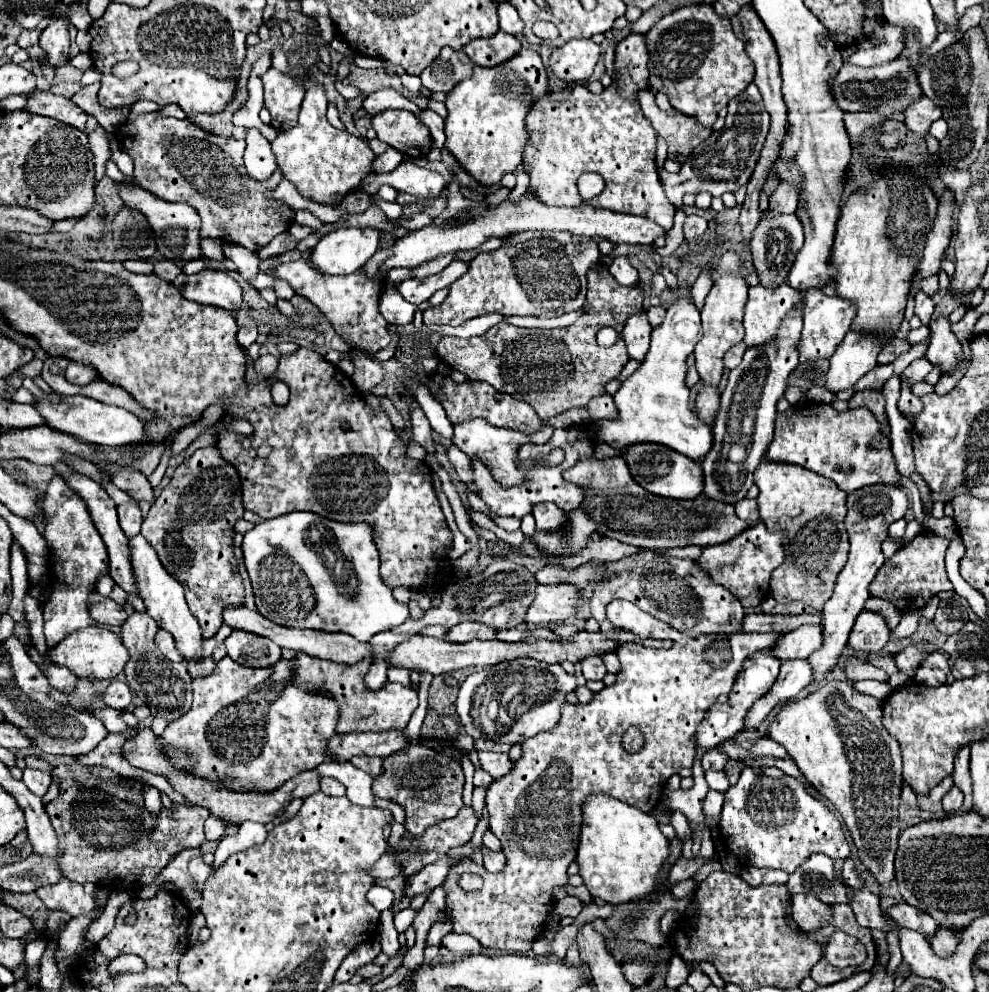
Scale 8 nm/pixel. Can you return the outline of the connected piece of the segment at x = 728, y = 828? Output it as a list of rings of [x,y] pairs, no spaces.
[[[746,766],[742,770],[736,786],[726,792],[720,834],[736,860],[744,862],[740,866],[774,868],[792,874],[816,852],[830,858],[850,856],[850,846],[838,818],[820,800],[810,796],[802,782],[788,778],[778,768]]]

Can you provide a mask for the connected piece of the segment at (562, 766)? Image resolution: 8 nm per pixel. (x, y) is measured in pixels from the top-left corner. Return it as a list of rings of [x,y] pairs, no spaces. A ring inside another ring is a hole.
[[[734,632],[730,636],[722,636],[722,634],[716,634],[716,636],[698,636],[698,638],[692,638],[692,636],[686,636],[682,634],[680,640],[674,642],[674,646],[670,650],[656,650],[656,648],[646,648],[642,644],[636,644],[636,642],[624,642],[618,646],[618,660],[620,660],[620,672],[616,674],[616,684],[600,690],[598,694],[594,694],[594,700],[590,704],[582,704],[582,706],[572,706],[572,704],[564,704],[562,706],[562,720],[556,728],[548,730],[548,732],[540,732],[538,736],[522,742],[522,756],[520,760],[514,762],[514,768],[510,770],[510,774],[494,780],[488,788],[488,794],[486,794],[486,806],[488,806],[488,812],[490,812],[490,830],[496,834],[496,838],[502,842],[502,852],[506,854],[508,862],[506,862],[506,868],[498,874],[490,874],[486,870],[466,870],[470,866],[466,866],[468,862],[460,862],[456,864],[446,882],[444,882],[444,888],[446,888],[446,912],[448,916],[452,918],[454,922],[454,932],[456,934],[470,934],[474,936],[482,946],[486,948],[496,948],[496,950],[506,950],[506,952],[516,952],[516,954],[526,954],[530,948],[532,948],[532,942],[536,940],[536,936],[542,932],[542,924],[546,920],[546,914],[550,912],[552,908],[552,890],[556,886],[564,886],[568,884],[568,866],[576,860],[576,850],[578,850],[578,840],[580,840],[580,828],[582,828],[582,802],[592,796],[592,794],[608,794],[616,800],[622,800],[634,808],[640,808],[642,812],[652,812],[658,804],[660,804],[660,798],[662,798],[662,790],[664,790],[664,782],[672,776],[672,774],[678,774],[680,768],[692,768],[694,764],[694,758],[696,758],[696,730],[702,722],[702,718],[706,716],[708,708],[716,702],[716,698],[720,694],[728,694],[734,686],[734,680],[738,676],[738,672],[742,670],[742,664],[758,650],[766,650],[766,648],[772,648],[778,638],[782,634],[780,632],[766,632],[766,634],[746,634],[746,632]],[[630,726],[636,726],[642,734],[644,734],[644,746],[638,750],[638,752],[626,752],[624,746],[622,746],[622,736],[624,732],[630,728]],[[464,872],[472,872],[472,874],[478,874],[482,880],[484,880],[484,886],[480,890],[474,890],[474,892],[466,892],[460,888],[458,884],[458,878],[464,874]]]

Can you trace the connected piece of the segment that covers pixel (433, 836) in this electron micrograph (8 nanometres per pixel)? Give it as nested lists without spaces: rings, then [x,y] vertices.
[[[462,806],[458,816],[438,822],[420,838],[402,838],[398,846],[398,860],[402,862],[406,876],[412,876],[426,864],[432,864],[450,848],[468,842],[476,830],[476,824],[476,810],[472,806]]]

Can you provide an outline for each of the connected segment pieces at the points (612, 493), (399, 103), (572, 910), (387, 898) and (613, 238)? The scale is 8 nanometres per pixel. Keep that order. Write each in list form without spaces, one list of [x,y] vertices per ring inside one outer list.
[[[594,456],[580,460],[574,468],[566,470],[564,480],[586,488],[584,508],[592,512],[598,522],[598,532],[616,538],[624,544],[642,548],[676,548],[676,546],[714,546],[732,540],[740,532],[754,526],[750,520],[740,520],[732,504],[722,504],[706,498],[704,494],[692,500],[674,500],[650,494],[628,472],[624,458],[614,456],[610,460],[596,460]]]
[[[386,88],[386,90],[378,90],[374,94],[368,94],[362,102],[362,108],[368,116],[374,116],[376,112],[382,112],[388,108],[404,108],[404,110],[414,112],[417,119],[420,119],[420,108],[412,100],[408,100],[406,96],[396,92],[394,88]]]
[[[566,896],[564,900],[558,900],[558,902],[554,904],[554,912],[556,912],[560,918],[566,918],[566,916],[576,918],[576,916],[580,914],[582,906],[584,906],[584,904],[582,904],[580,898],[576,898],[576,896]]]
[[[372,886],[370,892],[368,892],[368,902],[376,908],[376,910],[386,910],[386,908],[392,908],[392,900],[394,900],[394,894],[390,888],[386,886]]]
[[[454,176],[452,182],[448,184],[448,192],[454,194],[454,212],[444,212],[438,216],[438,224],[428,224],[416,232],[410,232],[404,238],[398,238],[392,250],[378,250],[364,266],[364,270],[370,276],[380,276],[384,278],[390,268],[416,268],[428,260],[434,260],[440,254],[456,254],[464,250],[474,250],[480,244],[484,244],[488,238],[498,236],[498,238],[508,238],[516,232],[528,232],[528,230],[568,230],[570,234],[578,236],[588,236],[588,238],[606,238],[614,244],[628,242],[628,244],[646,244],[650,246],[658,236],[664,236],[666,232],[652,220],[640,218],[634,214],[618,214],[610,210],[598,210],[592,206],[578,206],[578,208],[550,208],[548,204],[542,204],[540,200],[534,200],[530,196],[530,190],[520,198],[520,202],[514,202],[506,198],[498,206],[488,206],[486,200],[472,200],[462,196],[460,192],[460,182]]]

